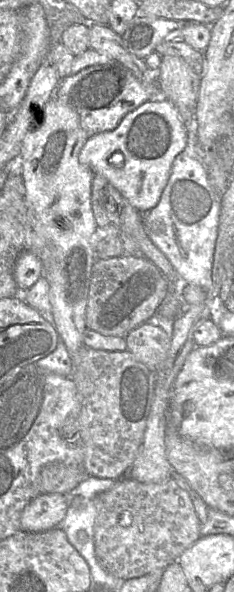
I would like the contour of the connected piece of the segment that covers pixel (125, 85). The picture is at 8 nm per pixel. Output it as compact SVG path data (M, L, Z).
M116 60L90 66L62 78L56 87L54 97L77 112L80 125L89 137L115 129L128 113L144 102L166 99L159 78L158 82L142 84L131 70Z

